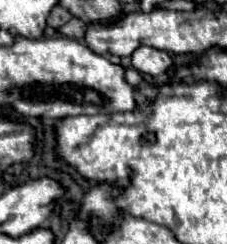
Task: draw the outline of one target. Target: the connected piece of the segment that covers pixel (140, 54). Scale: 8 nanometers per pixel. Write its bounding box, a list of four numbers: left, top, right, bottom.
[131,47,173,77]

